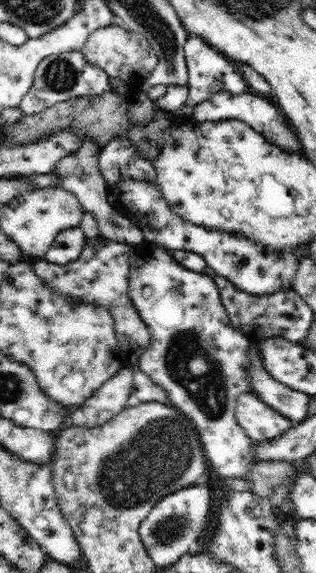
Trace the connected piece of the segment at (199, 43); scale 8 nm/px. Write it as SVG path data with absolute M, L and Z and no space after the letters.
M189 36L184 45L185 61L188 71L188 96L192 104L197 105L220 91L240 93L248 91L249 86L240 72L237 62L213 49L202 37Z

